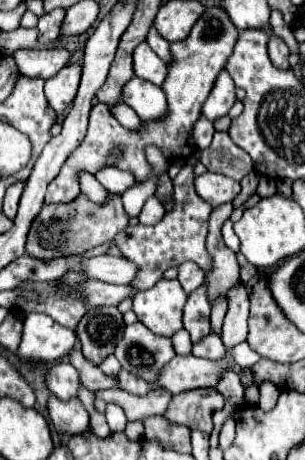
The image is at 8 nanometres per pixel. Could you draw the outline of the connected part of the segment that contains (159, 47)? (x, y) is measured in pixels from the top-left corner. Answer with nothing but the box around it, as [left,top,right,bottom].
[146,25,170,63]

